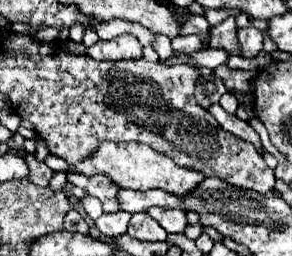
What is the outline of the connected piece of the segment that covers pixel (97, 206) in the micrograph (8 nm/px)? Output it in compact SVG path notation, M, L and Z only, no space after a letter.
M87 195L87 197L85 197L81 203L83 203L83 209L85 209L85 213L87 213L87 215L89 215L93 221L95 221L95 219L97 219L97 217L103 213L103 209L101 209L101 203L99 203L95 197L89 197L89 195Z

